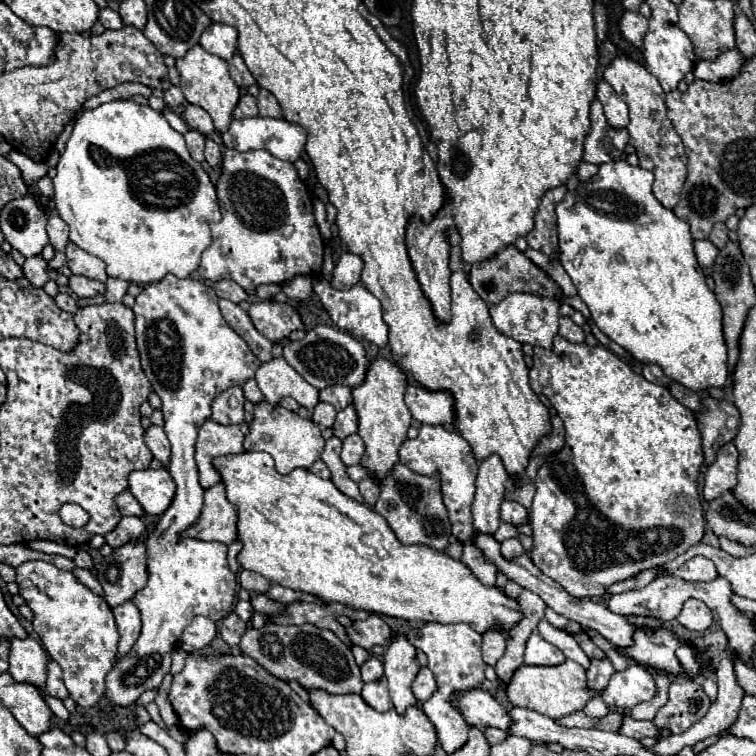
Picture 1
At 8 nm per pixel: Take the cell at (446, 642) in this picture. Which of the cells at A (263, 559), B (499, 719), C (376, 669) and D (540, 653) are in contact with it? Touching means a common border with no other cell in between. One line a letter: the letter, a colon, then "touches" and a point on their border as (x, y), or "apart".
A: touches (453, 623)
B: touches (459, 709)
C: apart
D: apart

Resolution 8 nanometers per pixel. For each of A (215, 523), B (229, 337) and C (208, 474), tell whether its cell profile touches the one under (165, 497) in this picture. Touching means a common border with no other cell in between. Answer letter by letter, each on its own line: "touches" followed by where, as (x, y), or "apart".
A: apart
B: touches (174, 492)
C: apart

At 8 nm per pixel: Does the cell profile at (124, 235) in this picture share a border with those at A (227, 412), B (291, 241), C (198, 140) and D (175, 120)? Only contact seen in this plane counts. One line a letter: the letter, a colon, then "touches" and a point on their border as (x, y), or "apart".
A: apart
B: touches (210, 224)
C: touches (189, 151)
D: touches (170, 125)

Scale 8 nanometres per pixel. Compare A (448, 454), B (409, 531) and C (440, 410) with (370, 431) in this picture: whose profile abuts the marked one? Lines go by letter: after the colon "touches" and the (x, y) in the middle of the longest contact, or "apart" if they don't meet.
A: touches (399, 447)
B: touches (390, 471)
C: touches (406, 402)

